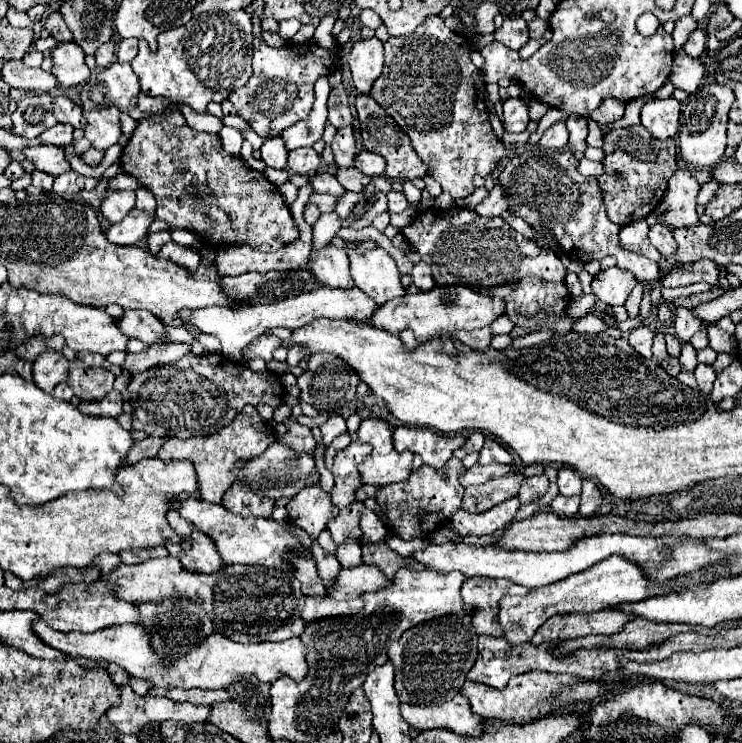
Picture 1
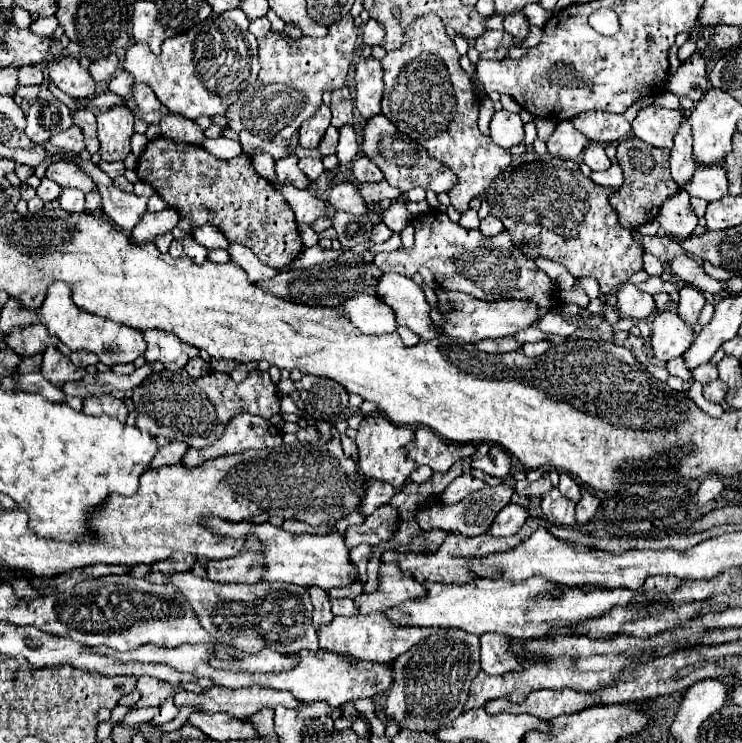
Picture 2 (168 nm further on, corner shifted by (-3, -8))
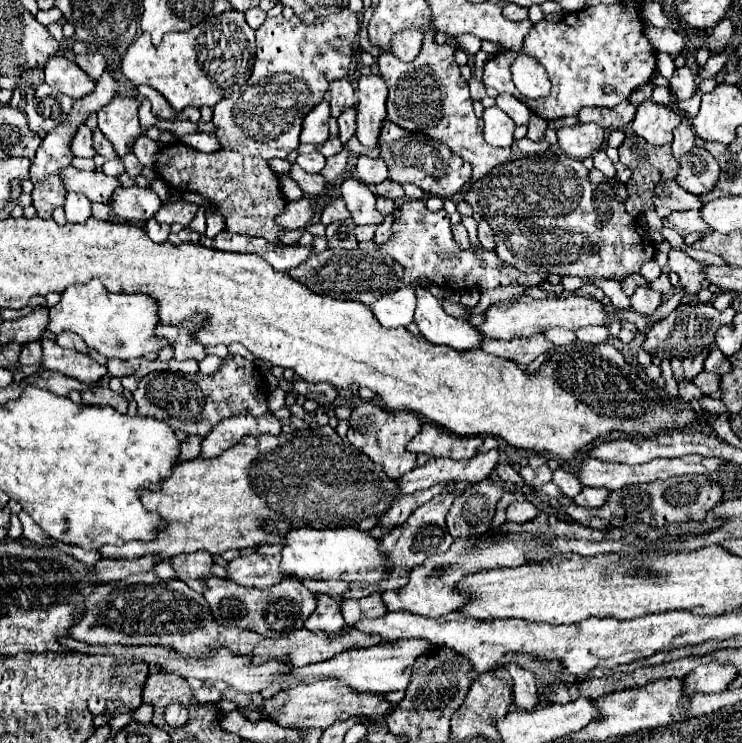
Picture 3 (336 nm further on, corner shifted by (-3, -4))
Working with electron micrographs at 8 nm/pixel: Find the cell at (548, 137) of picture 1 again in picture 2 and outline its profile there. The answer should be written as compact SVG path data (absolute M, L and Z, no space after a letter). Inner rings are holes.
M570 120L560 122L554 130L554 134L550 136L550 140L546 142L548 152L552 156L566 158L566 160L576 160L588 144L590 144L590 140L584 134L580 134L576 128L572 128Z

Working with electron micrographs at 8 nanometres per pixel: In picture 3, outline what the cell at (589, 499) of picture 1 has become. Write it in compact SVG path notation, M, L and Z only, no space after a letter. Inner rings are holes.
M584 486L582 492L574 498L574 504L584 506L584 508L600 508L600 504L604 504L606 498L608 498L608 490L606 488Z

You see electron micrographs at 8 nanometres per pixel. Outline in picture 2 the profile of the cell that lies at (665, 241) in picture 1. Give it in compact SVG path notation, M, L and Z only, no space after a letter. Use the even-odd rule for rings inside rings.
M678 256L678 258L672 258L670 260L670 268L672 272L676 272L682 282L688 282L688 284L694 284L696 288L700 288L702 292L710 292L710 294L718 294L722 290L726 290L726 284L722 280L714 280L710 274L704 272L704 268L692 260L692 258L686 258L686 256Z

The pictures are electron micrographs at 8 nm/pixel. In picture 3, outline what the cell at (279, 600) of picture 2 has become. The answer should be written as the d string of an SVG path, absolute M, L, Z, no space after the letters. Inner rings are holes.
M216 576L204 578L206 592L204 598L212 610L214 620L220 626L226 628L248 628L252 632L258 632L262 636L288 636L300 628L304 628L304 622L316 608L316 594L304 588L302 582L284 578L280 584L270 588L240 588L238 584L232 584L230 580L222 580Z

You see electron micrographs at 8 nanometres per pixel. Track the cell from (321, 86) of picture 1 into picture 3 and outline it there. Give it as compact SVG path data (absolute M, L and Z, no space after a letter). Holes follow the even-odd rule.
M322 100L304 118L300 140L304 144L324 144L328 140L328 118L330 118L330 104Z

